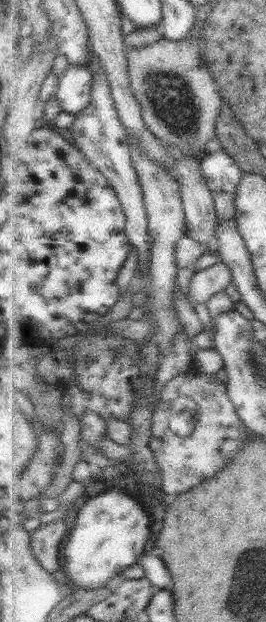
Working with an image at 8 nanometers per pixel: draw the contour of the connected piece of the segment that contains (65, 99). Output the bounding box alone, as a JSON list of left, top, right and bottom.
[56,63,95,115]

